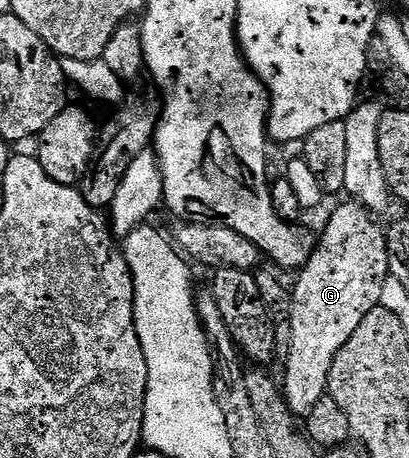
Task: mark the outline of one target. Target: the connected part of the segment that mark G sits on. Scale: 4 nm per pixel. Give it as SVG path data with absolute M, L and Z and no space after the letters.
M345 200L345 203L334 212L329 218L329 223L325 226L325 231L319 234L316 239L313 255L307 260L307 264L301 267L296 275L297 283L291 286L291 301L287 307L287 317L291 324L291 336L289 337L289 345L285 358L285 378L283 377L283 389L285 391L285 399L291 408L291 412L298 416L308 416L311 408L315 408L315 404L319 404L319 400L326 397L329 388L329 373L331 372L331 364L335 360L335 356L339 352L339 348L343 348L343 344L347 344L347 340L351 340L351 335L354 334L355 328L359 328L359 324L363 324L363 316L367 316L367 312L371 312L375 307L381 305L380 297L383 294L383 284L385 279L390 277L389 272L389 253L387 252L387 240L385 239L386 231L381 230L381 226L376 217L370 214L364 206L352 200Z

